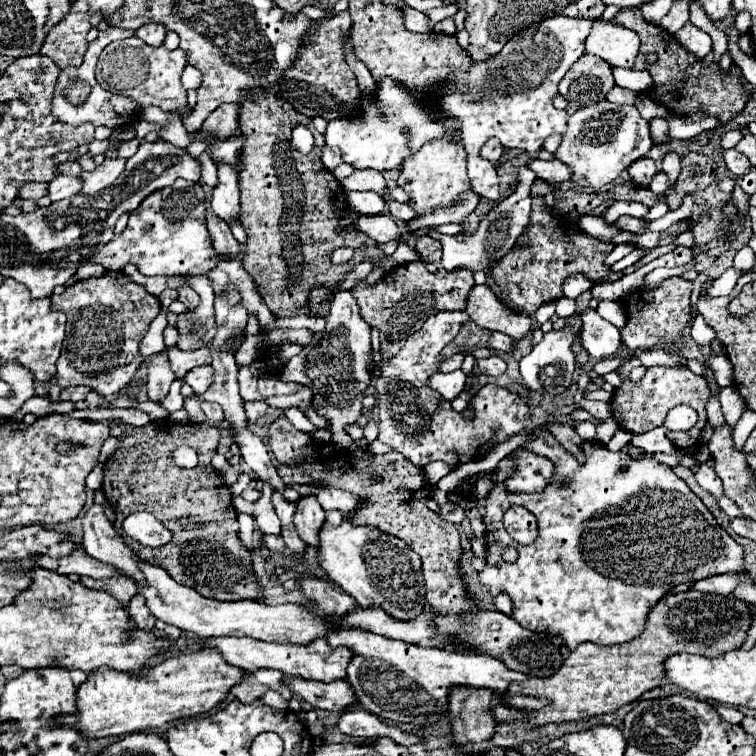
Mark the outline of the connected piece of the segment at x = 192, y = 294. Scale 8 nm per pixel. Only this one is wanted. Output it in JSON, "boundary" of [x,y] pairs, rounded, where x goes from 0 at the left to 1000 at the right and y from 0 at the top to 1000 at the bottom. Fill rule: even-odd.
{"boundary":[[[245,377],[245,380],[239,380],[239,382],[237,382],[237,398],[239,398],[239,401],[245,401],[245,406],[255,411],[255,409],[261,409],[261,406],[263,406],[266,393],[261,390],[261,385],[255,385],[250,377]]]}

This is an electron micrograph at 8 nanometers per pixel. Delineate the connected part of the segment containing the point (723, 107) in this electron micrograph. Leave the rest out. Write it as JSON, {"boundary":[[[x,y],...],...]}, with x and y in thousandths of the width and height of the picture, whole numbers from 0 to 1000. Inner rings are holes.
{"boundary":[[[824,12],[821,17],[816,17],[816,22],[811,28],[816,28],[819,33],[824,33],[829,38],[837,38],[848,49],[848,67],[845,67],[837,89],[843,94],[853,91],[853,94],[861,97],[861,102],[864,102],[864,115],[858,118],[861,131],[872,134],[874,139],[880,139],[890,149],[909,153],[915,151],[919,144],[930,142],[935,152],[948,152],[954,157],[954,163],[962,163],[988,136],[991,123],[996,120],[988,120],[983,115],[987,106],[975,87],[968,87],[964,99],[955,103],[951,99],[950,85],[942,82],[933,89],[919,73],[909,70],[888,44],[882,44],[880,38],[874,38],[869,33],[856,30],[845,12]],[[856,73],[866,73],[869,81],[856,83]]]}

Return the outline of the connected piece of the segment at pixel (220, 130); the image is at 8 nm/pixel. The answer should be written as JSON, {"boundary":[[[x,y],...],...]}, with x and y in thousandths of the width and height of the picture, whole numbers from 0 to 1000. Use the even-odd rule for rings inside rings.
{"boundary":[[[300,136],[300,139],[287,142],[287,147],[282,147],[271,157],[266,173],[279,176],[279,179],[292,181],[292,184],[316,176],[316,139],[313,136]]]}

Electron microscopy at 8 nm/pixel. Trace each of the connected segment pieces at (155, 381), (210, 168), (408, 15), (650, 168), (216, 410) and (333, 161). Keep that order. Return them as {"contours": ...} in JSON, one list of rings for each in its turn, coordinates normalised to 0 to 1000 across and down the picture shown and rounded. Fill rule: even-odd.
{"contours":[[[[205,470],[197,478],[197,496],[194,496],[194,522],[200,530],[216,530],[226,507],[231,504],[231,493],[221,480],[221,470]]],[[[269,202],[269,205],[263,208],[263,213],[266,213],[266,218],[269,218],[266,242],[271,242],[271,245],[276,245],[276,247],[284,247],[284,245],[287,245],[287,221],[284,221],[282,210],[279,210],[274,202]]],[[[533,9],[530,12],[533,17],[533,30],[541,41],[552,41],[552,44],[567,44],[573,41],[573,28],[560,17],[560,15],[552,15],[546,9]]],[[[853,208],[853,210],[843,210],[843,216],[835,216],[829,226],[840,237],[843,245],[858,245],[861,234],[869,229],[869,221],[866,221],[864,210]]],[[[269,533],[269,544],[271,544],[271,560],[276,565],[287,565],[295,557],[295,541],[290,533]]],[[[427,194],[425,213],[427,213],[430,221],[435,221],[435,226],[440,226],[446,218],[454,216],[454,210],[451,210],[451,197],[448,197],[448,194]]]]}

